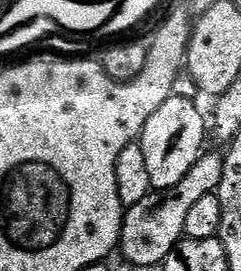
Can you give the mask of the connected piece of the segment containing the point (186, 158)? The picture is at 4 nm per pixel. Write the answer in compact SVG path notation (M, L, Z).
M175 94L148 118L144 126L140 143L144 150L144 159L148 161L148 174L152 177L152 189L167 192L174 188L196 166L196 162L204 155L202 148L208 140L208 120L202 117L202 112L190 100L185 100L181 94Z

